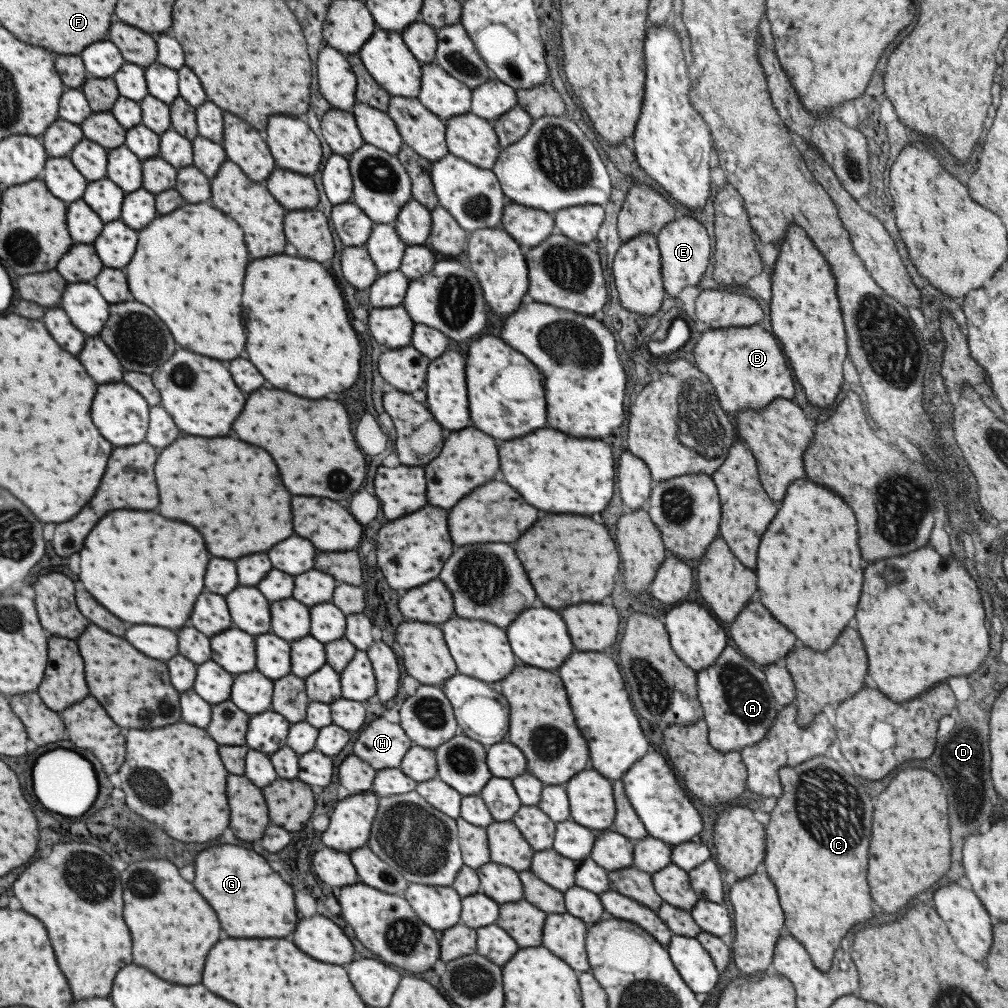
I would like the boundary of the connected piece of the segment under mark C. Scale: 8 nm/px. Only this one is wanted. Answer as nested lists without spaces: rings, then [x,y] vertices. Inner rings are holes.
[[[827,754],[811,757],[795,766],[783,765],[779,768],[778,780],[781,795],[776,798],[769,821],[764,826],[765,873],[776,888],[785,928],[803,945],[813,965],[825,972],[841,938],[845,938],[845,932],[871,918],[871,898],[865,882],[871,798],[861,782]]]

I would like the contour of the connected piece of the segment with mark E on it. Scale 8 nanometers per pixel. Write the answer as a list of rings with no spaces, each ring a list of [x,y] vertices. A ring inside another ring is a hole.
[[[681,216],[665,223],[656,235],[657,248],[660,254],[661,282],[665,296],[677,298],[684,286],[697,285],[709,260],[709,238],[707,230],[695,218]]]

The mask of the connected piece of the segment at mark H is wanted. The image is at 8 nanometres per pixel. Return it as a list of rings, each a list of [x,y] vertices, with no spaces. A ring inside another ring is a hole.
[[[376,718],[361,730],[351,752],[378,771],[382,768],[398,768],[411,744],[399,723]]]

